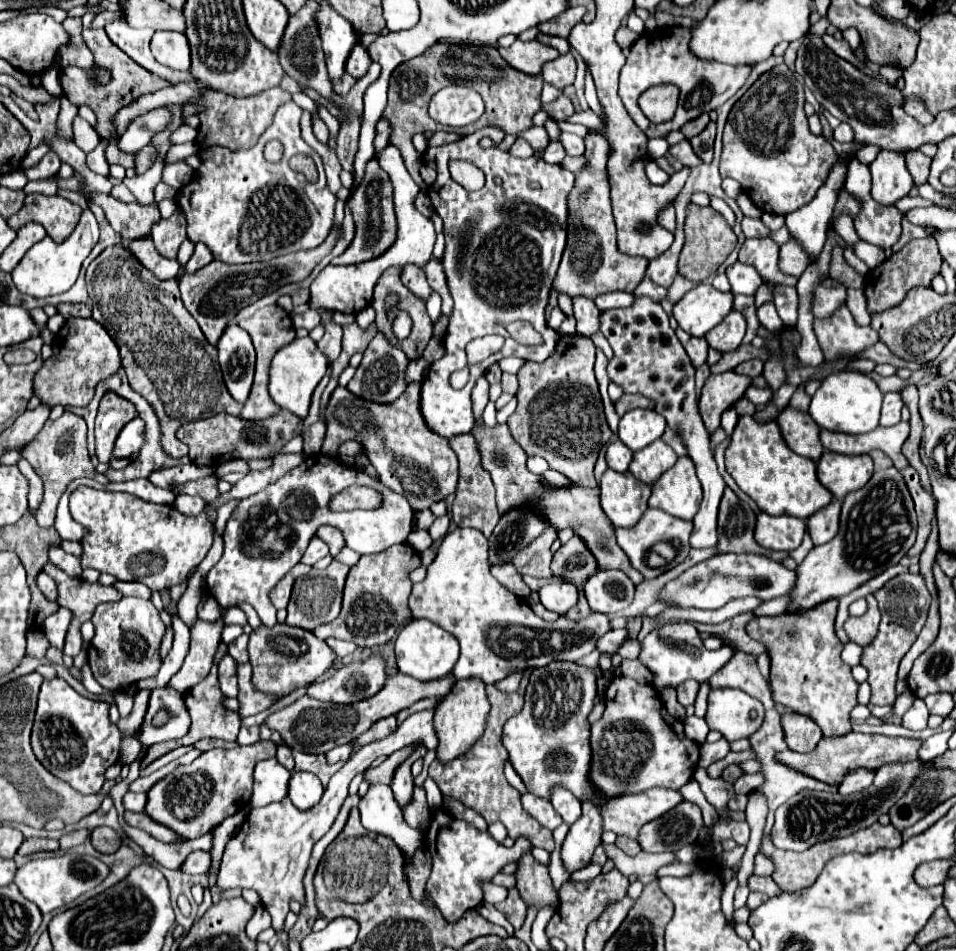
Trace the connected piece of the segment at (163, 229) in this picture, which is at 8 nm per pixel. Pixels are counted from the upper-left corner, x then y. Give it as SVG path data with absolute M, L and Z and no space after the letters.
M174 213L168 219L160 219L152 227L152 241L160 255L168 259L178 257L178 245L186 239L186 217L184 213Z

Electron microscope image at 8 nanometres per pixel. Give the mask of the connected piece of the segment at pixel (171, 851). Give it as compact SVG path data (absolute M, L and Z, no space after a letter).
M120 819L124 831L128 833L128 837L140 845L144 849L146 855L154 857L162 867L168 867L168 869L180 869L182 861L186 861L186 857L196 851L196 849L206 849L210 851L212 847L212 833L206 833L198 839L192 839L192 841L184 841L184 843L162 843L162 841L156 841L154 837L150 837L148 833L140 831L140 829L132 829L132 827L126 827L124 821Z

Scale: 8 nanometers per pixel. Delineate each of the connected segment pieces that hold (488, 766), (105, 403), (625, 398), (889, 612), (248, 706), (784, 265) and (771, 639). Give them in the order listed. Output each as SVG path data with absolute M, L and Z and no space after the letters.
M486 685L486 695L490 699L492 711L490 711L486 731L476 741L474 749L470 749L468 753L460 755L458 759L454 759L450 763L434 761L428 769L428 775L436 781L436 785L440 787L444 797L458 799L462 805L478 811L486 821L502 821L504 827L508 829L510 839L516 841L518 837L526 837L532 847L542 847L546 851L552 851L554 849L552 831L544 829L536 819L532 819L522 809L520 793L506 781L506 775L504 775L504 765L508 763L510 755L506 753L506 747L502 745L502 729L504 729L506 721L510 717L514 717L514 713L522 711L522 695L520 693L504 693L504 691L496 689L494 685Z
M114 391L104 393L96 415L96 455L100 463L108 463L112 459L112 447L122 425L134 417L138 417L138 411L130 401L122 399Z
M622 395L614 405L616 405L616 413L622 417L626 411L636 409L636 407L654 407L654 401L642 395Z
M902 573L890 579L882 589L878 589L874 597L878 599L882 621L880 621L880 629L874 641L864 647L860 663L868 669L868 683L872 687L870 703L872 705L894 705L894 699L896 699L894 685L898 677L898 665L926 623L926 615L930 607L930 593L924 585L922 575Z
M238 665L240 717L248 717L248 715L256 715L260 711L266 711L276 701L282 699L282 697L270 697L270 693L258 693L258 689L254 689L252 683L250 683L250 675L252 675L250 665Z
M790 239L788 243L784 243L780 247L778 267L782 269L782 273L792 275L792 277L800 277L804 273L806 265L808 265L808 255L802 251L800 243L796 243L794 239Z
M826 601L826 605L816 605L814 609L806 613L782 613L776 617L754 617L746 627L748 635L752 639L762 641L770 653L770 659L772 659L770 677L772 677L772 691L774 691L772 699L778 705L794 709L796 713L810 715L820 725L826 737L842 737L844 733L852 731L850 711L856 705L856 691L858 691L858 683L854 681L850 667L840 659L842 643L838 641L834 633L836 607L838 607L838 601Z

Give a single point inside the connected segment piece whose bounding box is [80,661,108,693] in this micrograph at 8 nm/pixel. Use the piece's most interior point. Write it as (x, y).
(88, 681)

